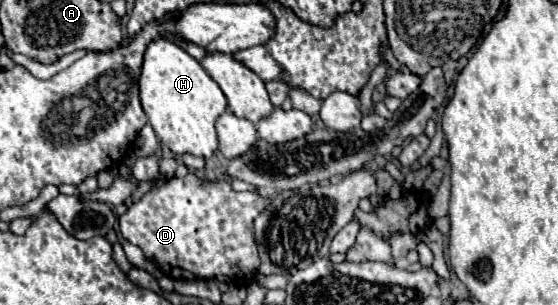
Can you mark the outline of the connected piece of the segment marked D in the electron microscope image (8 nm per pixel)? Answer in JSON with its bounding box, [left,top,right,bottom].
[118,172,268,284]

